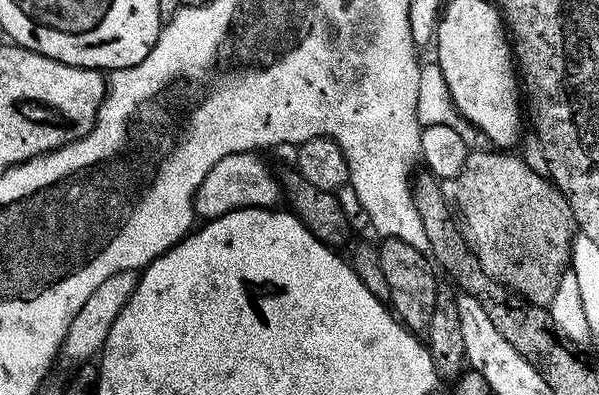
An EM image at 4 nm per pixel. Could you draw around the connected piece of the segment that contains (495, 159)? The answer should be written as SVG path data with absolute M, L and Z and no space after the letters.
M500 150L478 151L469 151L462 170L454 178L454 208L462 231L468 237L468 244L474 250L478 262L482 262L482 270L486 270L490 278L506 285L532 304L551 305L554 290L558 290L558 282L562 282L562 274L569 271L574 251L574 221L570 206L551 179L544 174L539 176L526 161L508 156L512 154Z

